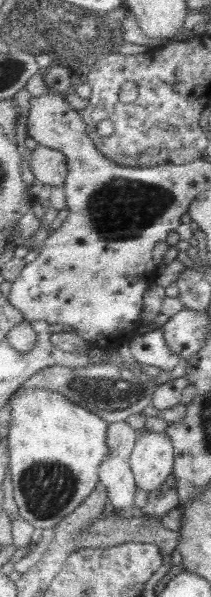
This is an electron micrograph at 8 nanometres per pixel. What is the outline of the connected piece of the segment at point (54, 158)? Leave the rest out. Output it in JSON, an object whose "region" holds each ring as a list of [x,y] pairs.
{"region":[[[40,145],[32,152],[31,168],[43,183],[65,186],[69,177],[69,158],[60,150]]]}

